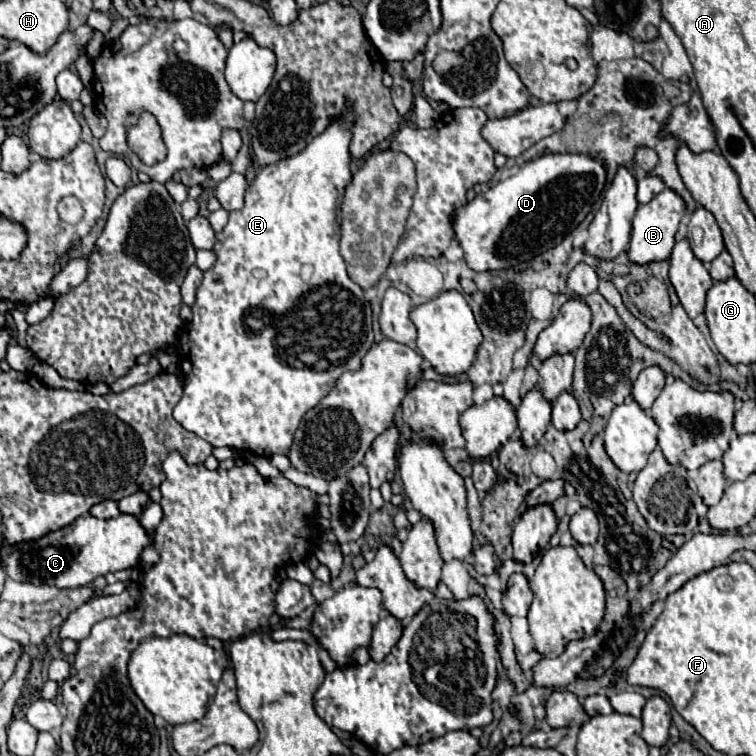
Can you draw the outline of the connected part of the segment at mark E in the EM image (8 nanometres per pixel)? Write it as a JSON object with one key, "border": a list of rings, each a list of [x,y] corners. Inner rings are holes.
{"border":[[[345,102],[345,110],[331,118],[329,126],[323,130],[323,134],[315,136],[299,154],[291,158],[283,158],[283,162],[275,162],[265,166],[253,184],[249,184],[245,194],[245,206],[241,210],[229,212],[229,222],[223,232],[217,234],[217,242],[213,246],[213,252],[217,254],[217,262],[211,270],[205,272],[205,278],[197,290],[197,302],[193,306],[193,320],[187,324],[185,334],[181,334],[177,344],[177,354],[181,360],[181,372],[185,376],[185,390],[181,402],[173,410],[173,418],[189,432],[201,436],[211,446],[227,446],[239,452],[249,452],[261,458],[269,458],[273,454],[285,454],[291,448],[295,430],[303,418],[303,414],[319,404],[321,398],[325,398],[337,384],[339,376],[349,370],[359,370],[363,356],[367,350],[375,344],[373,342],[373,328],[371,328],[371,306],[363,296],[363,290],[359,284],[355,284],[345,270],[345,262],[339,254],[339,197],[343,196],[345,188],[351,182],[351,154],[349,154],[349,142],[351,142],[351,126],[355,124],[355,112],[351,102]],[[305,352],[319,354],[317,364],[305,364],[301,356]]]}

